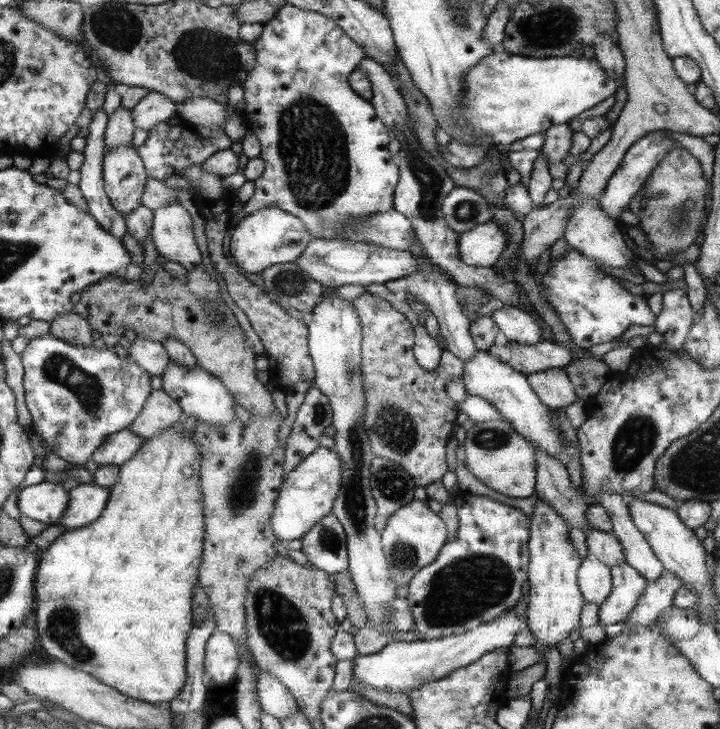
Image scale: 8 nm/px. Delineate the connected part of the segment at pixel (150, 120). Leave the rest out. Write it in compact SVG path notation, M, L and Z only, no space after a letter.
M151 91L144 96L131 110L135 128L150 130L158 123L172 122L178 114L177 108L168 100L165 94Z

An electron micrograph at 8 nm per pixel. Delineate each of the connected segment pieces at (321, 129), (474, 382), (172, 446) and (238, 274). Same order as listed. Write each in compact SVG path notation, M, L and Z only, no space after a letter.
M285 4L276 11L276 14L263 23L263 33L253 44L256 50L256 66L252 72L249 72L247 82L243 85L245 88L246 108L243 112L244 124L248 130L252 130L259 138L261 144L262 160L265 162L264 172L254 181L254 196L245 202L243 206L237 206L233 215L233 227L237 225L247 214L256 212L261 208L269 206L280 207L282 210L289 211L293 215L300 217L311 232L313 239L334 240L338 235L348 227L355 227L360 219L366 215L378 212L389 211L393 209L394 191L399 181L399 165L397 159L388 151L388 142L392 135L383 125L382 119L375 113L375 105L370 100L361 97L351 86L350 76L359 68L360 63L367 58L366 52L362 46L354 42L334 20L311 10L302 10L295 6Z
M477 349L476 354L464 360L463 382L466 393L470 396L482 398L488 405L496 408L503 420L511 423L514 429L523 434L535 448L543 450L548 456L561 460L565 454L563 440L553 423L553 416L548 407L540 402L536 392L532 391L527 375L514 370L507 362L502 362L495 354Z
M180 422L172 423L161 433L156 433L152 438L145 439L140 448L119 470L119 480L110 489L110 496L106 508L98 521L83 526L79 530L62 533L41 556L37 577L36 622L43 640L44 650L50 657L75 667L76 670L96 674L95 678L100 682L106 682L108 686L120 691L132 698L143 700L155 705L169 704L175 700L185 684L187 684L187 638L191 632L192 622L195 621L193 610L194 594L198 584L198 568L203 564L205 529L205 508L203 506L203 492L201 491L201 466L203 456L195 437L195 430L185 433Z
M204 216L204 220L210 260L212 260L219 276L224 277L224 282L228 282L228 285L226 285L228 294L238 305L238 308L246 314L252 328L262 341L262 346L265 348L264 356L269 364L270 381L279 389L285 390L286 393L291 386L305 380L311 380L312 386L314 386L317 374L309 353L309 330L307 324L288 316L288 313L282 309L278 302L248 280L241 270L230 264L230 260L228 260L226 252L224 252L224 242L222 241L224 240L224 234L226 234L228 220L222 220L222 226L218 226L220 218L208 220Z

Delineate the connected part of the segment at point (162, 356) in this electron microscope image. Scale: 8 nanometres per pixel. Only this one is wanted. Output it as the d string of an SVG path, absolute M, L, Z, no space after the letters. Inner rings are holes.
M136 336L136 340L126 347L129 357L151 376L161 376L171 362L170 354L163 343L152 342L144 336Z

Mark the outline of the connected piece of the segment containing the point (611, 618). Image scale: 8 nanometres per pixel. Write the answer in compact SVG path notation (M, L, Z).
M627 561L611 567L613 587L599 606L598 622L602 627L625 622L645 593L646 578Z

